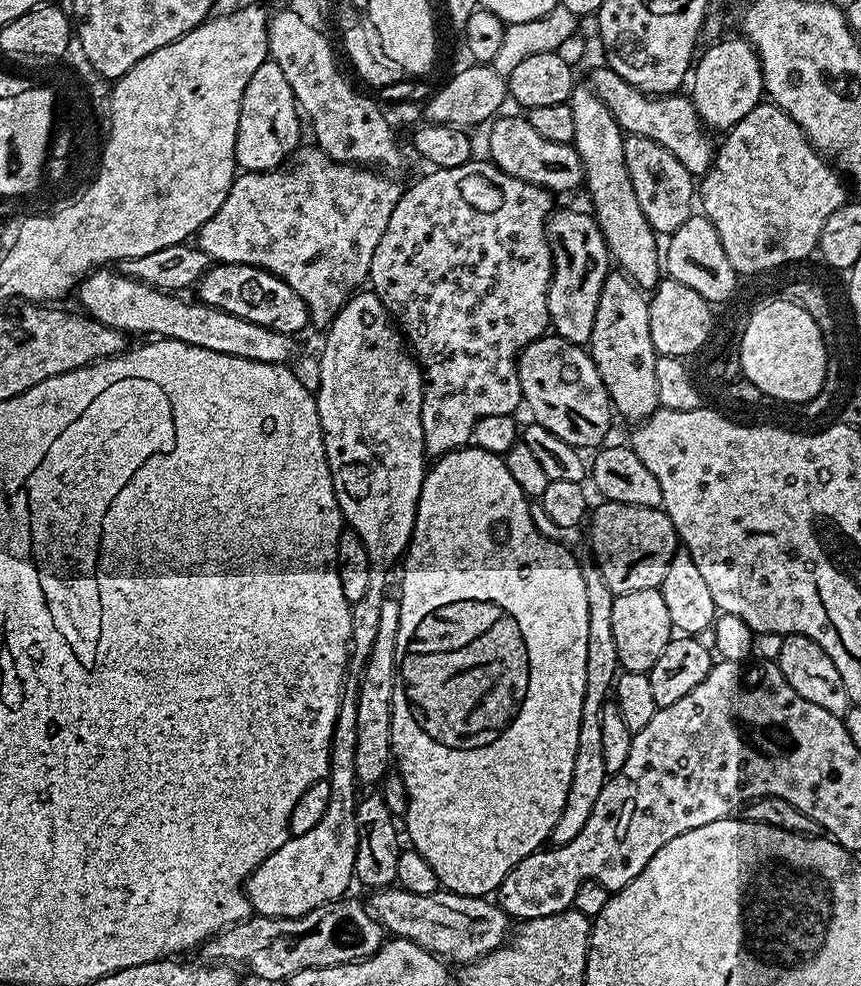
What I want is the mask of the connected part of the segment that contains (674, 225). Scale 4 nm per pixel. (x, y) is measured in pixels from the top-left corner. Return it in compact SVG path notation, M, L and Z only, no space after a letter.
M625 135L624 153L626 170L632 179L638 206L650 222L653 232L670 234L678 230L682 222L686 222L694 215L694 201L698 196L697 181L688 173L686 166L682 166L682 162L678 162L678 158L670 154L670 150L658 146L658 142L650 138Z

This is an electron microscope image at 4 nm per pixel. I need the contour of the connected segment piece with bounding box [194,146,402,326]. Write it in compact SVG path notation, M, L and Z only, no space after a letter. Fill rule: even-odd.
M300 146L279 168L272 168L268 172L241 171L232 181L230 190L226 194L226 202L222 202L222 206L214 214L214 218L205 222L200 231L196 233L194 244L195 247L200 248L208 255L209 261L216 264L254 266L284 280L286 286L290 286L290 290L294 290L308 303L311 323L328 326L331 325L333 318L340 313L340 307L363 285L360 283L365 283L368 280L368 271L370 262L374 258L374 250L378 250L378 242L382 242L382 234L386 234L386 226L390 226L390 214L394 214L394 206L398 206L402 188L401 185L398 186L391 180L393 178L391 175L385 174L375 167L361 166L357 163L340 163L332 160L320 147L311 147Z

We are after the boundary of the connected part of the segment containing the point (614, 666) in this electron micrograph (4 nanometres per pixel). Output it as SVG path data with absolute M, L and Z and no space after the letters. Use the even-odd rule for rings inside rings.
M581 563L580 569L582 582L586 582L586 606L590 610L590 638L586 638L586 690L582 706L582 722L578 730L578 750L574 754L574 774L570 778L566 806L562 806L562 814L558 814L558 822L550 837L551 843L556 846L578 838L582 826L586 826L586 822L590 819L594 802L598 802L598 794L602 794L602 786L609 778L606 761L602 758L600 715L604 705L609 703L610 693L621 671L618 645L614 643L614 622L610 622L610 617L614 614L616 596L610 590L610 586L606 586L595 563Z

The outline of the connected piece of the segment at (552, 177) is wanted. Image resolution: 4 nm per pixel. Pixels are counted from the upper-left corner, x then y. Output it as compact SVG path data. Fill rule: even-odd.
M523 115L503 116L493 119L487 129L487 155L497 168L514 178L522 178L522 182L547 188L553 194L568 192L571 188L576 188L579 184L581 187L585 183L584 167L572 144L550 142L550 138L542 138L542 134L538 134L538 130L534 130L534 126L530 126L530 122Z

